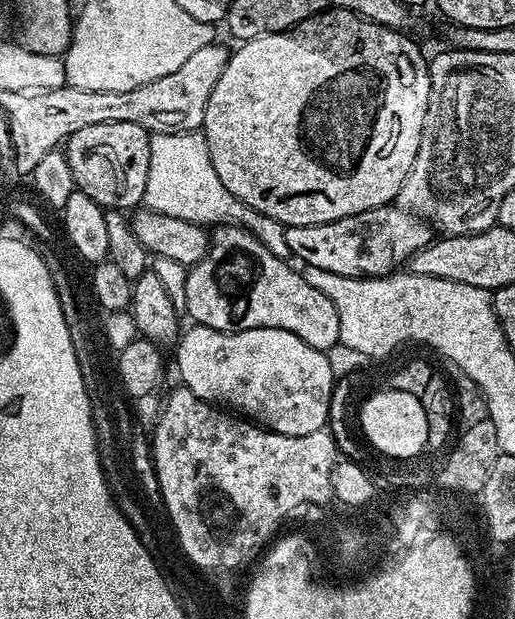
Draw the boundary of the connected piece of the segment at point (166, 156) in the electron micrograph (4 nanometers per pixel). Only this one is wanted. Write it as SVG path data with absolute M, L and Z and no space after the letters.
M189 130L183 134L151 134L150 163L148 164L148 184L146 185L145 205L149 209L183 218L199 224L233 224L251 230L277 258L289 259L288 240L284 240L286 227L276 220L248 208L216 176L212 160L208 156L205 134Z

